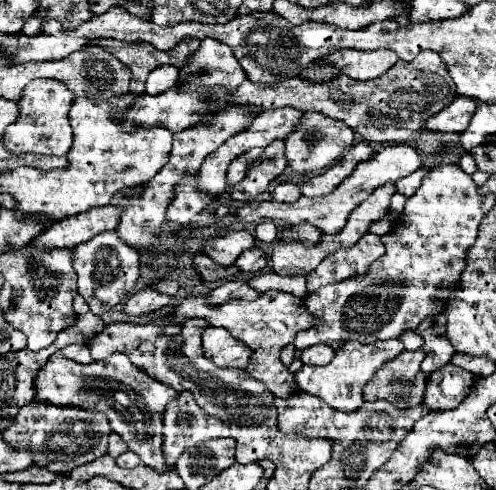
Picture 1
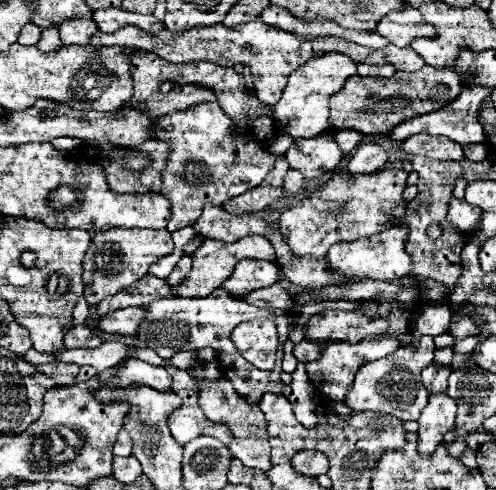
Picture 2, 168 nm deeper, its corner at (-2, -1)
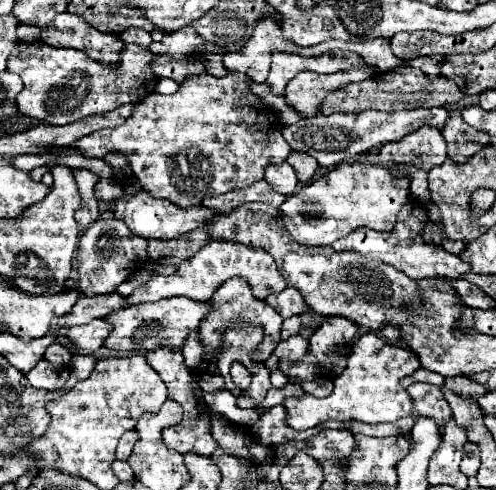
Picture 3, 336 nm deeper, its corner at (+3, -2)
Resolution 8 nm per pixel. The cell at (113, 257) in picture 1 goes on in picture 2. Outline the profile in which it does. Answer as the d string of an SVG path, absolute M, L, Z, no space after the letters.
M106 228L92 236L88 254L84 256L84 298L88 304L96 304L140 280L152 262L174 250L174 242L168 230L136 230L136 228Z

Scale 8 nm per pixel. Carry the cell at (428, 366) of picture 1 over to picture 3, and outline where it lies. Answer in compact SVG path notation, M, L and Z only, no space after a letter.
M413 383L407 387L407 393L413 397L413 417L433 417L439 425L445 425L451 417L451 407L437 385Z

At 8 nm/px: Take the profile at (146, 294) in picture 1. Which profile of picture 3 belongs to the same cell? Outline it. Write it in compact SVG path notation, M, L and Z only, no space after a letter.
M95 319L83 327L71 327L67 331L67 337L75 341L77 347L83 349L83 353L91 355L103 345L103 339L107 339L109 333L111 333L111 323L107 323L107 319Z

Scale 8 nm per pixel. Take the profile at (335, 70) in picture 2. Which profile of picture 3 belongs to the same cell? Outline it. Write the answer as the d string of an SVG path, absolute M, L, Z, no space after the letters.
M375 67L347 69L331 75L315 75L313 71L303 71L295 75L291 83L287 83L285 99L287 105L295 107L301 119L311 119L321 113L321 103L329 91L335 91L355 81L369 79L371 75L375 75Z

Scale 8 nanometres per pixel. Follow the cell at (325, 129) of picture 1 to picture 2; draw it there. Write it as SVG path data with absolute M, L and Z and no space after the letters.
M326 132L316 138L294 140L286 152L286 160L292 168L300 170L304 178L318 178L326 172L332 172L342 160L342 154L330 132Z

